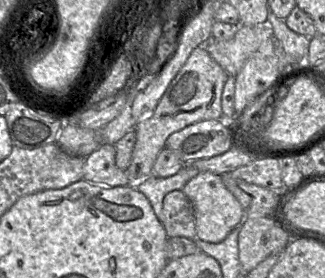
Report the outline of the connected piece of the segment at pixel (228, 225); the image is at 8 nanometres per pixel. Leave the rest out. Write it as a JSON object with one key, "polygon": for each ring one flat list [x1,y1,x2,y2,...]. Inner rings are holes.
{"polygon":[[200,171,182,189,190,200,195,216,196,236,209,243,222,242,240,222,243,208,239,201,224,185,221,175]]}

